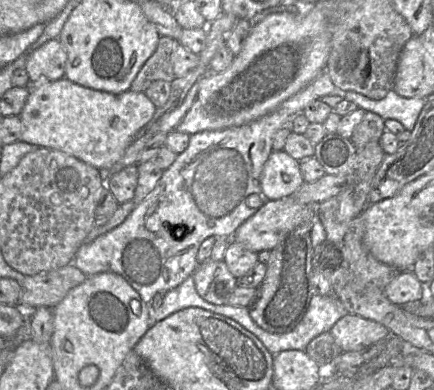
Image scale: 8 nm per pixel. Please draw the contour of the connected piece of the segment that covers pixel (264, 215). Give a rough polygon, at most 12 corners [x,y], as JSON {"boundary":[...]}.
{"boundary":[[292,196],[268,200],[231,240],[271,251],[297,226],[317,205]]}

